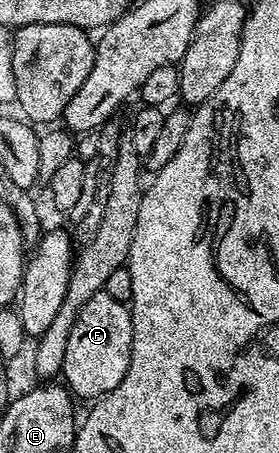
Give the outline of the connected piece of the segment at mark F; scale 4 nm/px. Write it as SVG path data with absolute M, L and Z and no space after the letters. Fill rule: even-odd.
M104 289L99 290L86 300L74 320L74 328L70 328L70 340L66 340L66 360L62 367L63 381L77 399L99 400L122 384L131 355L131 309L125 303L114 300L114 296Z

